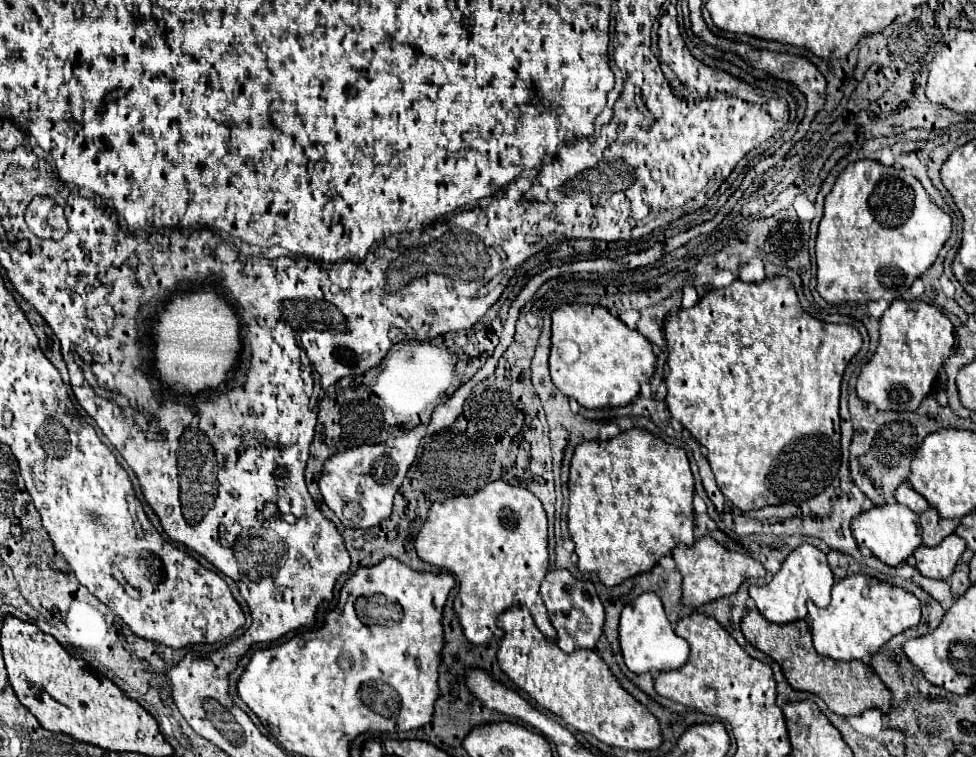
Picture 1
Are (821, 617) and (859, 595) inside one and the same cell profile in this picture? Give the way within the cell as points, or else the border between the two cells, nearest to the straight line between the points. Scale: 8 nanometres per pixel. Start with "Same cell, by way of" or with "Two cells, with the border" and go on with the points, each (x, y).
Same cell, by way of (841, 615)

